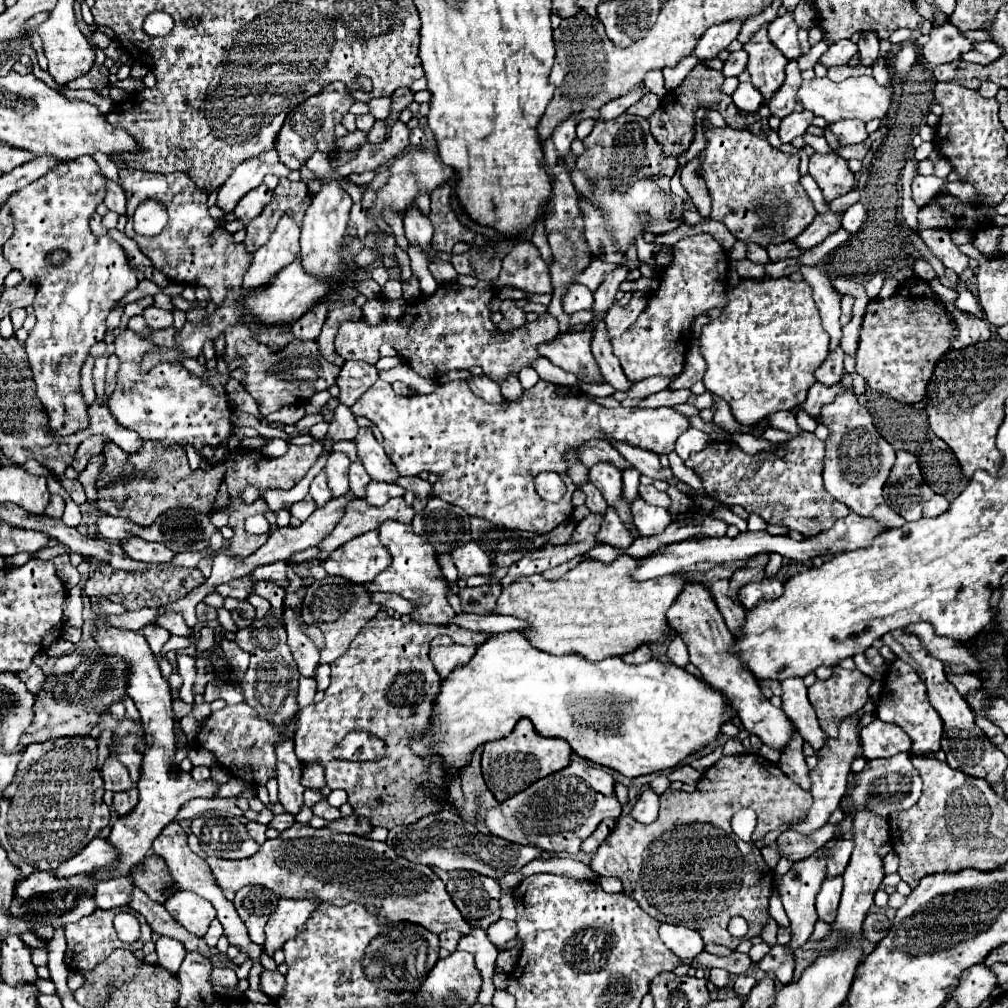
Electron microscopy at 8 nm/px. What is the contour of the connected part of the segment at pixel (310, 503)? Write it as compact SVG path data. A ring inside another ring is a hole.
M307 495L303 501L299 501L299 503L295 503L295 505L291 505L291 515L295 515L297 519L301 519L301 521L305 521L313 511L317 509L317 505L315 505L315 501Z

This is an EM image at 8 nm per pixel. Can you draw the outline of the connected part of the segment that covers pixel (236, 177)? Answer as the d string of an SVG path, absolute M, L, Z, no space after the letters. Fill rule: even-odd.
M277 147L263 151L257 157L245 159L239 167L235 167L235 171L231 173L231 177L223 183L223 187L219 189L219 197L217 197L217 205L227 213L233 211L233 207L237 205L237 201L249 193L251 189L255 189L257 185L263 183L263 177L267 173L273 173L277 177L287 177L291 173L289 167L285 167L279 161L277 155Z

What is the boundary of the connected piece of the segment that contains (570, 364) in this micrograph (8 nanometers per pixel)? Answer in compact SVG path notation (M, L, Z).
M589 323L583 331L567 331L549 345L543 343L539 351L552 364L577 375L581 381L601 385L605 379L591 355L591 339L593 323Z

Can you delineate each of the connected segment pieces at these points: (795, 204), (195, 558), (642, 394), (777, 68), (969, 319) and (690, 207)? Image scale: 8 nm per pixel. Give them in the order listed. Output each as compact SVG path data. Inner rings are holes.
M707 127L705 137L709 145L701 151L703 163L701 173L707 183L713 211L711 219L721 221L727 225L727 229L741 241L757 243L761 247L767 247L769 243L783 243L797 237L817 215L813 201L805 193L805 189L799 183L799 157L797 155L785 155L779 149L771 147L767 139L747 131L747 129L733 129L733 127Z
M205 547L201 551L185 551L185 553L177 553L173 557L175 565L183 565L183 567L197 567L199 561L205 559L205 555L211 551L211 547Z
M653 376L643 379L643 381L633 383L633 385L631 385L633 389L629 389L629 391L615 391L611 397L613 397L613 399L617 399L617 401L623 401L623 399L627 399L627 397L645 399L645 397L649 397L649 395L653 395L653 393L661 391L661 389L667 389L670 383L671 378L669 377Z
M769 23L761 25L759 31L755 31L743 45L743 49L749 53L747 71L751 73L751 83L765 99L771 99L773 91L777 91L785 79L785 65L789 59L767 37L767 27Z
M953 311L951 313L953 317L953 325L957 329L957 335L951 339L953 347L967 347L967 345L973 345L981 339L989 339L991 337L991 331L989 331L989 325L987 321L983 321L981 317L973 315L973 313L961 313L961 311Z
M689 201L687 207L685 207L685 223L691 225L691 227L695 227L695 225L699 225L699 223L703 223L703 221L705 221L705 219L699 215L699 211L695 209L695 205Z

